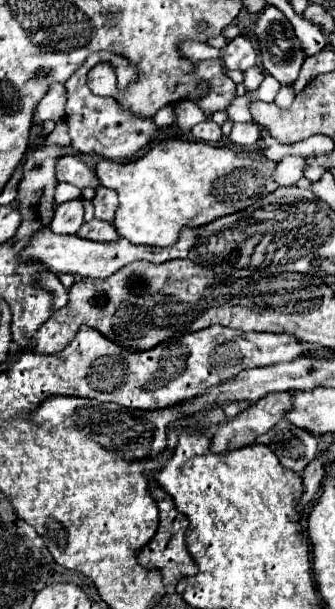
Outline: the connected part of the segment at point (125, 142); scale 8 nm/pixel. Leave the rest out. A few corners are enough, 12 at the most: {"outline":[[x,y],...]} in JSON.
{"outline":[[108,51],[92,53],[64,83],[72,147],[130,161],[160,139],[152,117],[88,89],[86,75],[112,63],[117,86],[136,71]]}

